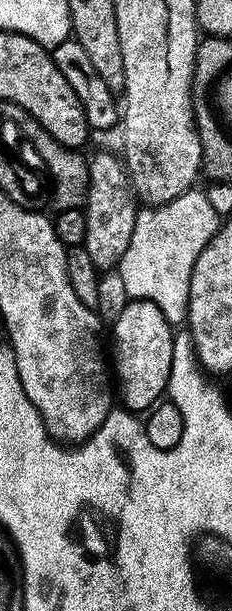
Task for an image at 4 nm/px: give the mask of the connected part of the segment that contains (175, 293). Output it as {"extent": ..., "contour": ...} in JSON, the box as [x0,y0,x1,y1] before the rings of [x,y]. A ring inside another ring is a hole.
{"extent":[117,241,205,323],"contour":[[[133,241],[125,248],[117,273],[124,280],[128,298],[151,301],[161,309],[170,323],[182,322],[187,315],[189,279],[197,255],[205,247],[204,241]]]}

